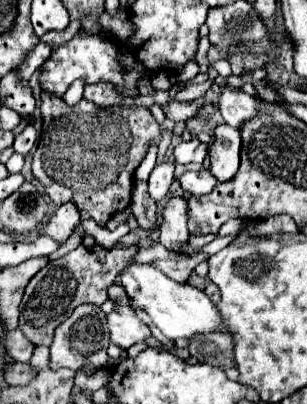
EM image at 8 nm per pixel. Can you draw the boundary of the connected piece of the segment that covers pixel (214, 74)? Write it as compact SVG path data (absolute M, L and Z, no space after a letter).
M210 66L208 68L208 75L209 78L207 82L194 85L193 88L192 84L188 85L176 95L175 100L178 102L191 102L205 95L205 93L208 91L208 89L211 88L212 84L214 83L213 81L218 77L219 74L213 67Z

